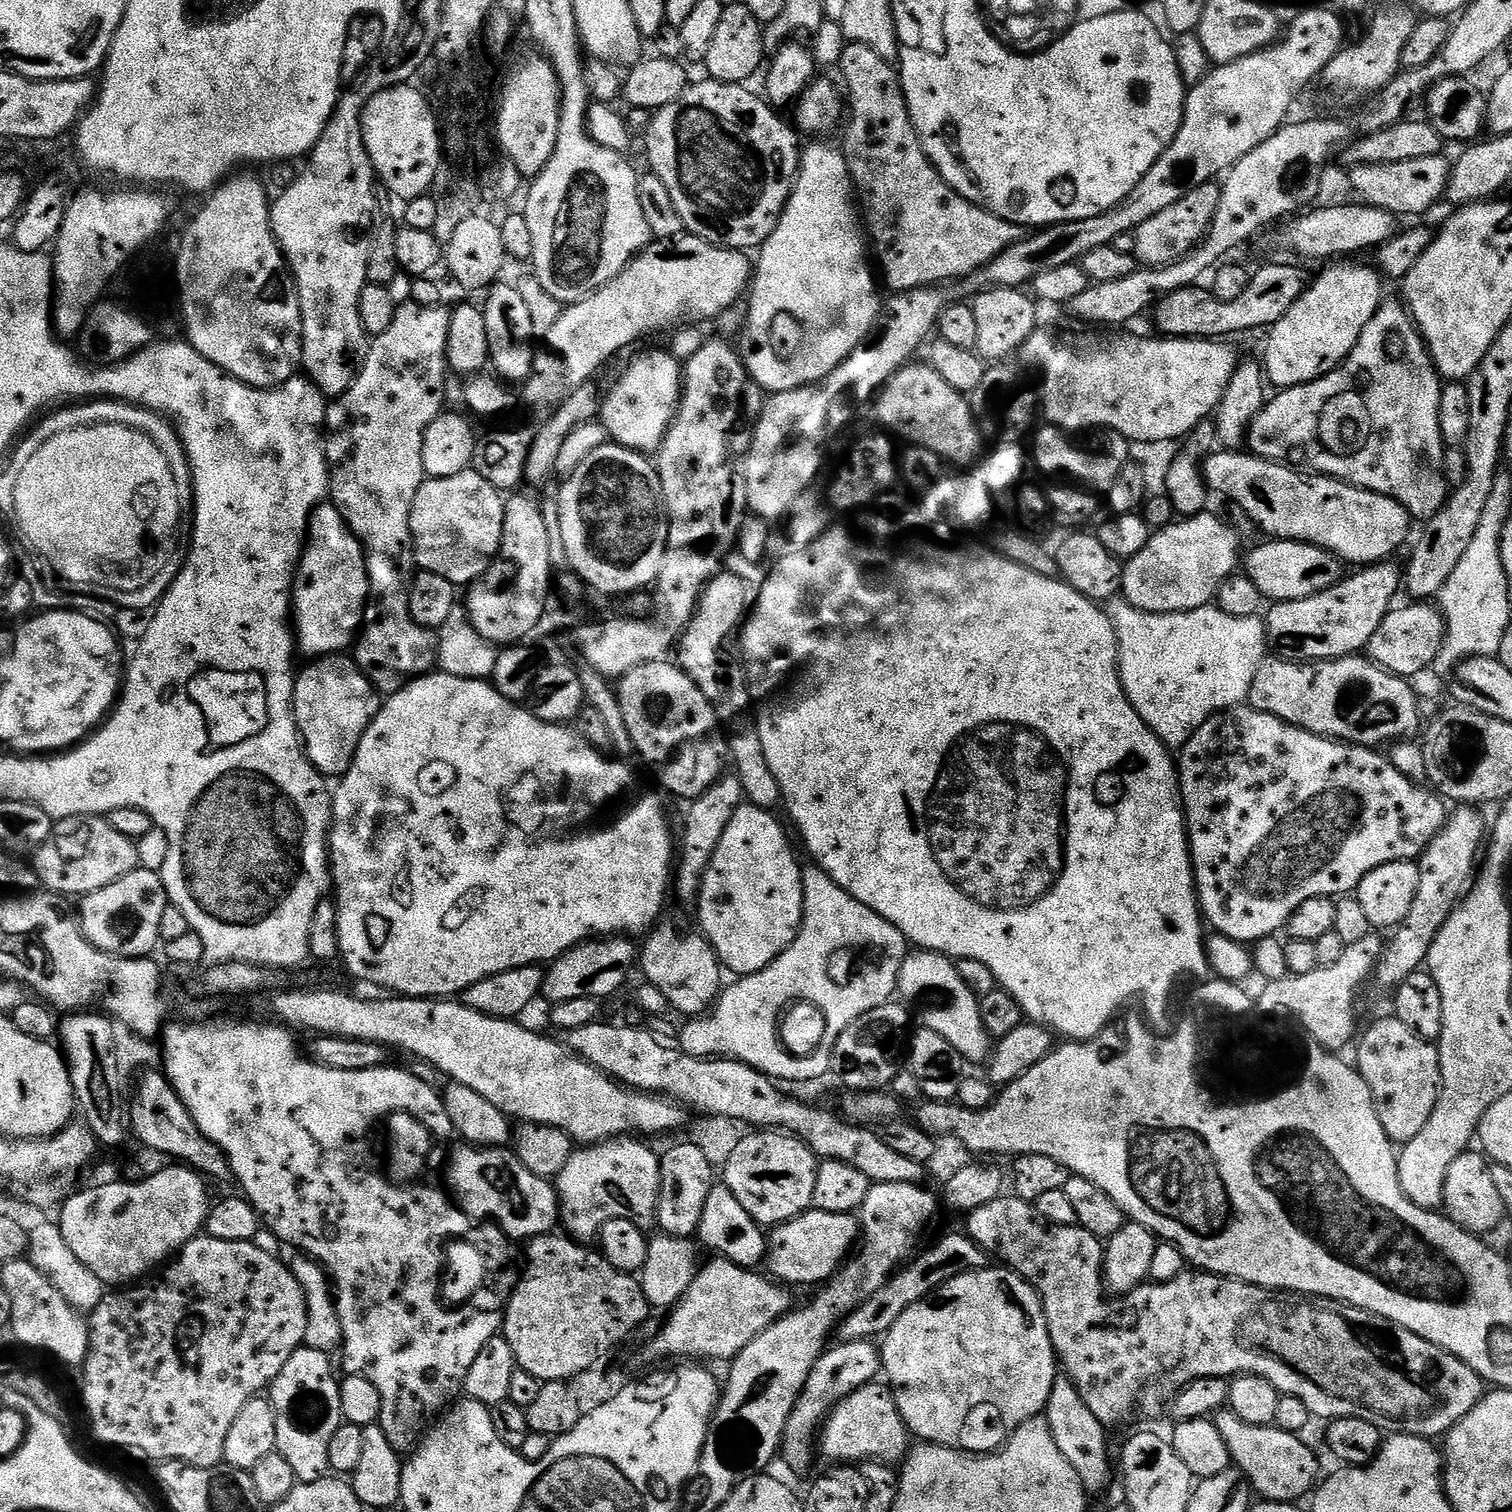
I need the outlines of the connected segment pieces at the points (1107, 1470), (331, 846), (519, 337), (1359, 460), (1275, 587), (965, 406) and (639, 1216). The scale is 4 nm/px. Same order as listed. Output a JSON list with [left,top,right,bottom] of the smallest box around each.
[[1042,1375,1114,1498],[328,670,674,998],[482,283,537,382],[1246,299,1450,522],[1242,539,1342,602],[875,362,985,466],[554,1138,660,1242]]

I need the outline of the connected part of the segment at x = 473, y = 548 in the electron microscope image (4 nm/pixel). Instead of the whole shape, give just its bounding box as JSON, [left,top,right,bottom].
[410,470,504,586]

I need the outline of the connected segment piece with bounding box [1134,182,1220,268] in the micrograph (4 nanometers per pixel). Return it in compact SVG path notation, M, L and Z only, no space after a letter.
M1209 182L1190 190L1174 206L1166 206L1166 210L1154 214L1154 218L1142 222L1135 230L1136 251L1134 253L1141 265L1149 268L1161 268L1163 264L1173 264L1181 260L1191 248L1195 248L1205 236L1212 225L1214 214L1218 210L1220 201L1220 184Z

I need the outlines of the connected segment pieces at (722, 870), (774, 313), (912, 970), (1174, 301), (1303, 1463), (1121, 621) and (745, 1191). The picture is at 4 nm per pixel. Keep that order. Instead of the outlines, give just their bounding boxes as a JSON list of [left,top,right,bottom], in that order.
[[699,802,804,977],[738,142,882,394],[899,950,990,1062],[1155,264,1306,338],[1214,1410,1320,1504],[1106,598,1266,750],[722,1130,818,1226]]

